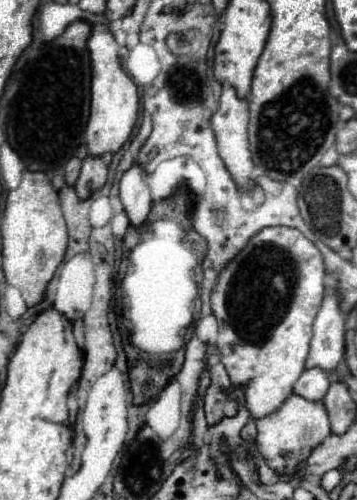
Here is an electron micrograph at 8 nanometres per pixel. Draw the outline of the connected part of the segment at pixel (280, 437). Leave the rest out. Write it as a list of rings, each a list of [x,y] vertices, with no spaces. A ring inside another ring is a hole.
[[[292,394],[284,402],[284,406],[280,410],[276,410],[272,416],[258,420],[256,426],[258,426],[256,444],[250,444],[254,454],[266,458],[270,462],[270,466],[274,466],[274,470],[288,472],[288,474],[292,474],[298,466],[302,466],[302,462],[308,458],[310,450],[314,446],[318,446],[318,442],[322,442],[322,438],[330,436],[330,420],[328,420],[324,402],[310,402],[296,394]],[[284,450],[288,450],[292,456],[282,456]]]

